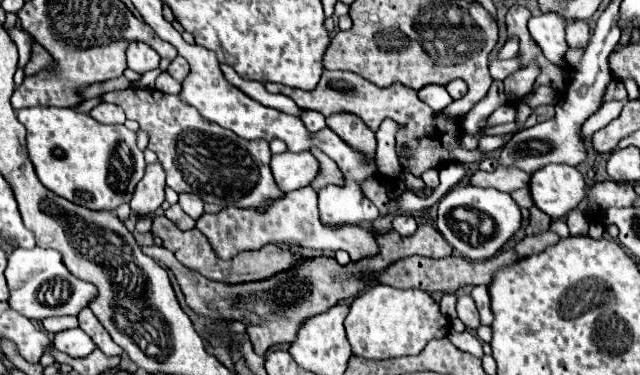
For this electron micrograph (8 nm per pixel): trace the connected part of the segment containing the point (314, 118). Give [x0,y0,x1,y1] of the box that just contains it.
[301,110,325,132]

